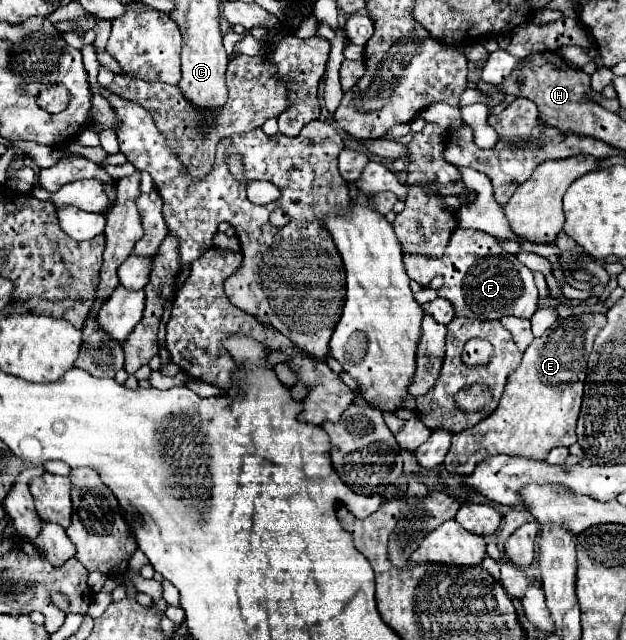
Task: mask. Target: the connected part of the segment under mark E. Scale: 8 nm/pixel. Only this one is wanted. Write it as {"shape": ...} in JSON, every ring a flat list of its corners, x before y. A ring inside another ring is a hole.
{"shape":[[601,313,559,319,539,339,535,339,523,353,523,361,519,369,507,379,507,387,497,409,487,419,483,419,483,423,477,423,475,427,461,431,459,435,453,435,453,443,451,443,453,467,469,467,469,475,471,475,471,471,475,471,475,467,491,455,521,455,529,459,545,459,553,447,571,447,573,443,577,443,575,423,583,399,587,359,593,341,597,333,603,329,605,321,607,321,605,315]]}

